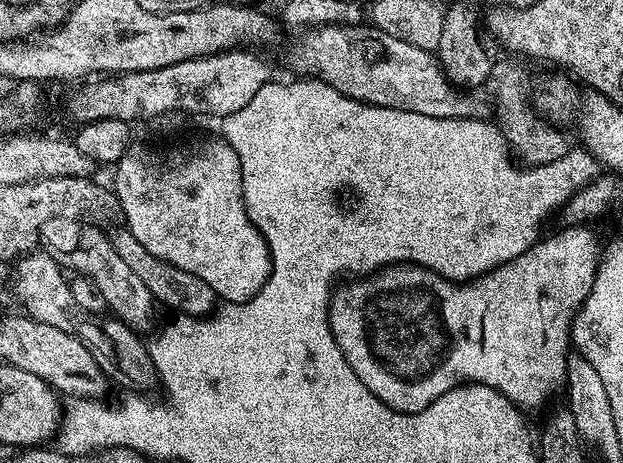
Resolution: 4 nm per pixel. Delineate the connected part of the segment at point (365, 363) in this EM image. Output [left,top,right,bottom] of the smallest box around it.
[331,227,601,412]

